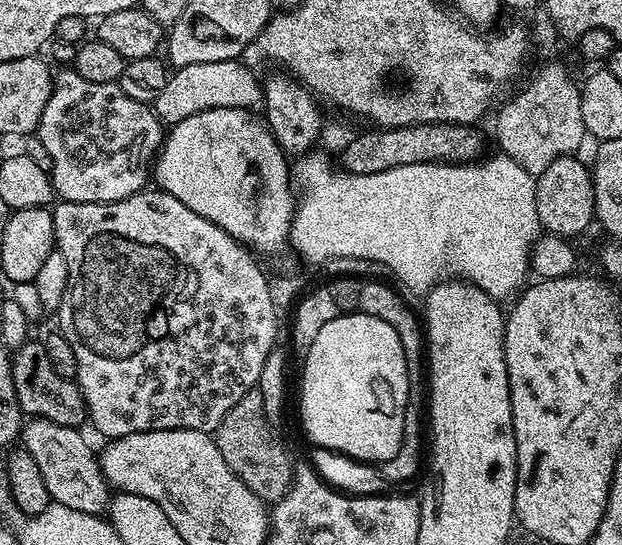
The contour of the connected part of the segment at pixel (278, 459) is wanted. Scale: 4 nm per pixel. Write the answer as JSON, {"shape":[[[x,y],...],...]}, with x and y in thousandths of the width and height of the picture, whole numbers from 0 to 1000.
{"shape":[[[413,712],[400,716],[371,756],[355,774],[346,793],[346,809],[359,844],[365,844],[368,861],[375,862],[416,910],[421,921],[437,925],[465,901],[471,884],[474,848],[465,842],[458,818],[444,804],[441,783],[434,782],[424,760],[424,727]]]}

